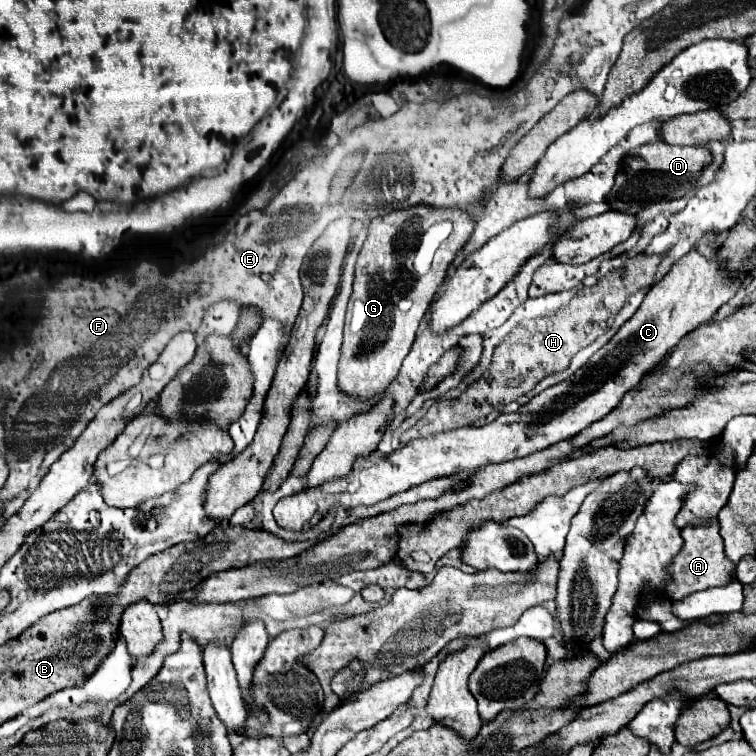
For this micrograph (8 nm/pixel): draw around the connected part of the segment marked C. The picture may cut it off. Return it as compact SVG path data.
M715 236L703 238L669 270L663 280L653 284L631 320L627 320L617 334L601 350L597 350L583 368L577 370L577 374L543 390L517 412L501 414L497 420L481 428L467 426L439 436L419 438L401 450L395 450L387 458L373 452L369 458L357 460L351 474L343 480L321 484L319 488L305 488L295 496L279 500L273 512L277 524L285 530L305 532L309 526L319 524L335 506L343 506L345 510L371 506L427 480L473 472L475 468L483 468L487 464L523 458L561 440L573 438L593 422L601 420L613 412L627 392L641 384L647 372L653 372L663 362L663 356L667 356L667 352L671 352L685 334L699 328L699 324L711 322L713 314L737 292L741 282L731 282L717 270L715 242Z

